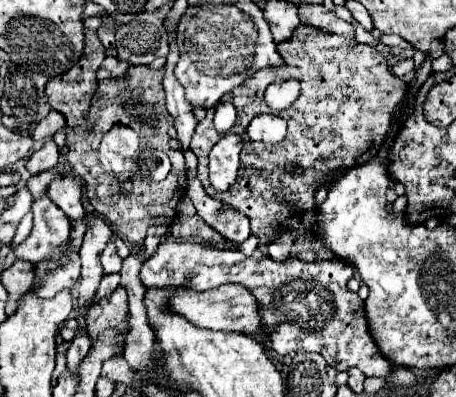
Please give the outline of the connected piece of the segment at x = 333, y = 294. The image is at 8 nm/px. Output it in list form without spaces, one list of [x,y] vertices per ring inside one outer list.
[[[169,240],[169,242],[159,244],[157,252],[147,262],[143,262],[139,276],[141,276],[141,282],[145,284],[145,288],[167,288],[167,286],[181,288],[183,284],[187,284],[187,288],[205,292],[205,290],[213,290],[213,288],[217,288],[221,284],[229,284],[229,282],[241,284],[259,302],[261,324],[267,328],[271,348],[277,354],[287,356],[287,354],[295,354],[299,350],[317,352],[339,372],[349,370],[351,366],[357,366],[367,376],[379,376],[379,378],[387,378],[393,372],[395,366],[391,362],[387,362],[387,358],[381,354],[381,350],[377,348],[375,340],[369,334],[365,308],[363,308],[359,294],[355,294],[347,288],[347,280],[355,276],[355,270],[351,264],[347,264],[345,260],[331,260],[331,262],[301,262],[301,260],[289,260],[287,262],[285,260],[285,262],[275,262],[273,258],[255,260],[253,256],[246,257],[245,255],[244,261],[242,261],[235,259],[238,253],[240,256],[238,251],[218,250],[198,243]]]

